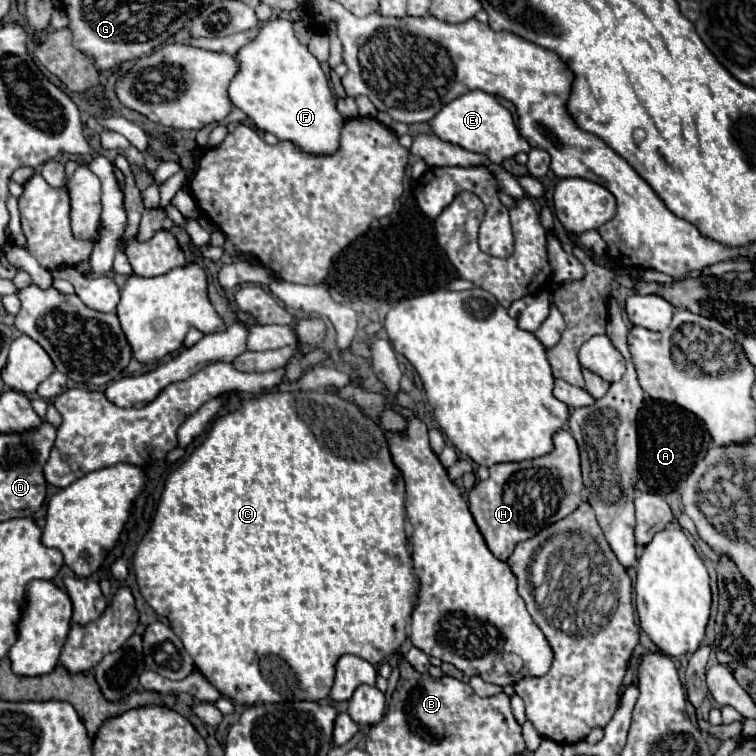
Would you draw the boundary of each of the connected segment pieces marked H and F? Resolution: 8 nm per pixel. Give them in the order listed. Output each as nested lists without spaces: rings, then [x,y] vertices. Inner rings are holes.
[[[560,430],[554,436],[554,452],[542,458],[490,466],[490,478],[476,482],[468,494],[468,506],[474,522],[484,536],[486,546],[498,560],[508,560],[514,546],[532,538],[546,526],[572,514],[582,502],[580,454],[574,436]]]
[[[276,18],[276,20],[268,20],[260,24],[256,38],[250,40],[246,46],[242,46],[242,50],[238,50],[234,58],[238,62],[238,74],[232,78],[228,88],[232,106],[240,108],[260,130],[272,132],[274,136],[278,136],[278,140],[290,140],[298,144],[304,152],[332,154],[338,150],[344,118],[336,110],[336,100],[320,68],[320,62],[294,36],[292,20]]]

